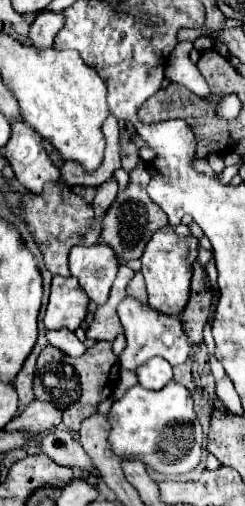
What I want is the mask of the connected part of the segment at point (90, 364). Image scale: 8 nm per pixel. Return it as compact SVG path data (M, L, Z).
M96 342L92 348L84 352L80 358L70 358L64 352L56 350L52 346L46 346L36 362L36 378L34 378L34 398L36 400L48 400L54 402L64 410L64 424L70 430L78 430L80 422L96 412L96 406L106 400L116 382L120 380L120 362L118 356L112 350L112 342Z

